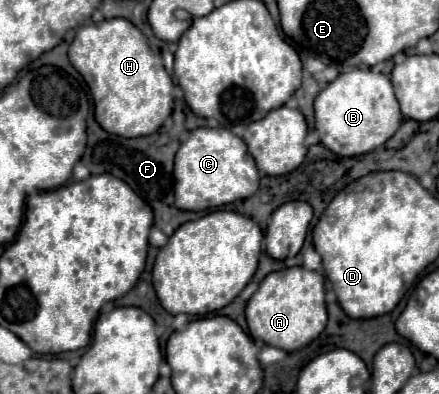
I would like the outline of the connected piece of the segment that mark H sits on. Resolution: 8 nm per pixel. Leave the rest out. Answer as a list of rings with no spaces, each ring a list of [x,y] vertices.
[[[112,18],[80,26],[70,44],[68,58],[90,86],[94,116],[106,132],[124,138],[148,136],[172,114],[172,78],[166,72],[160,54],[148,46],[144,34],[130,20]]]

